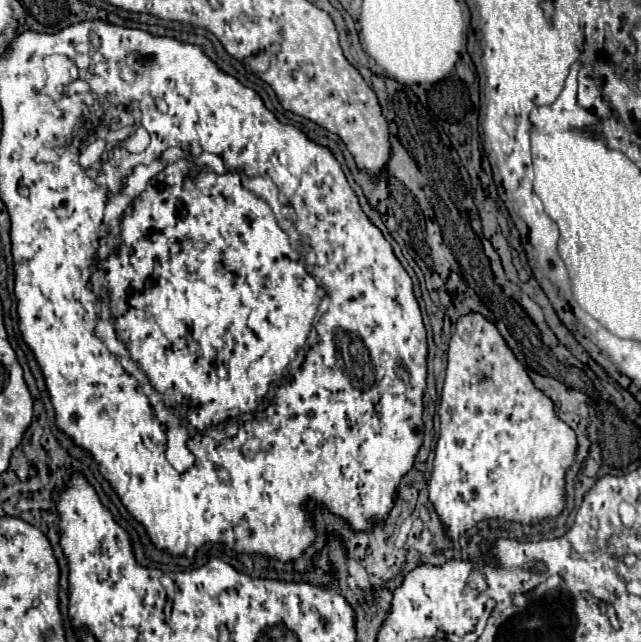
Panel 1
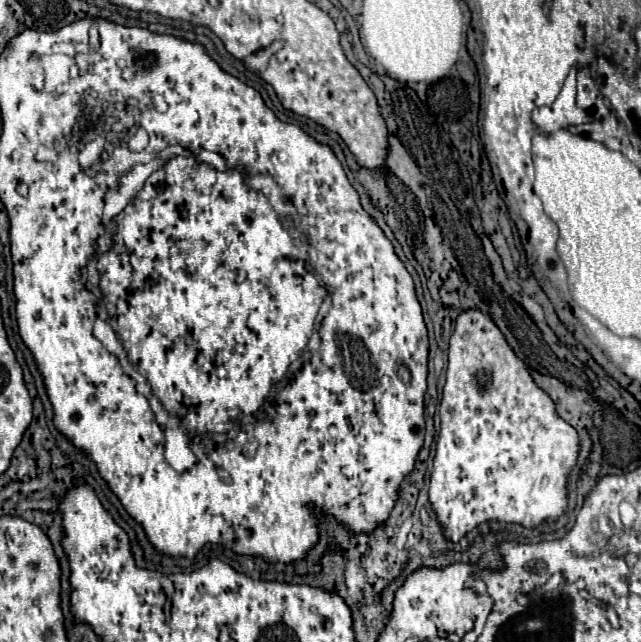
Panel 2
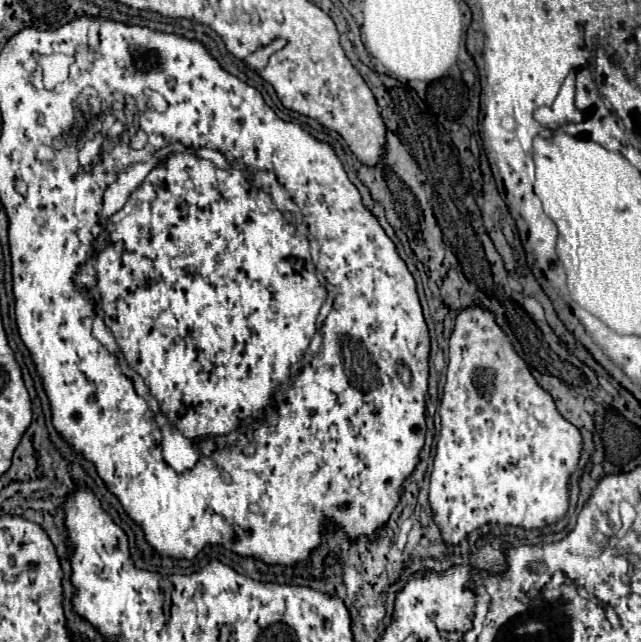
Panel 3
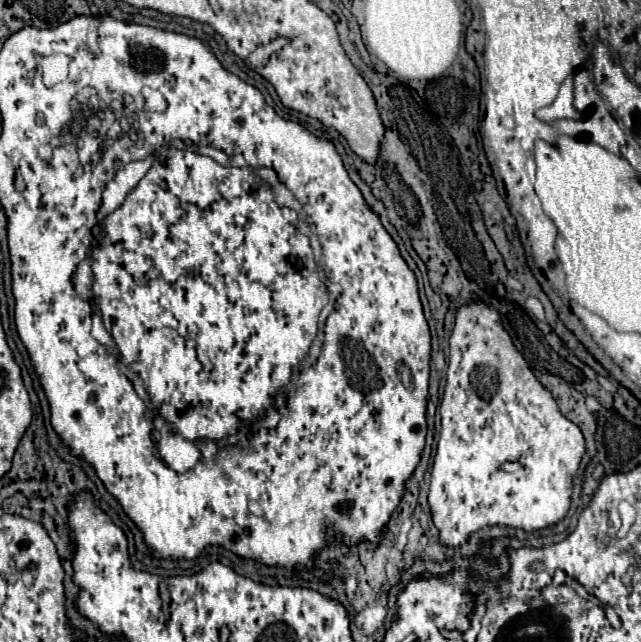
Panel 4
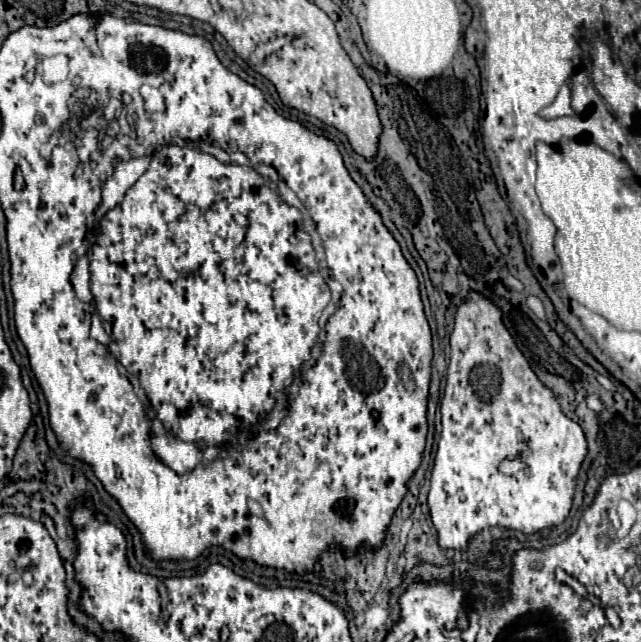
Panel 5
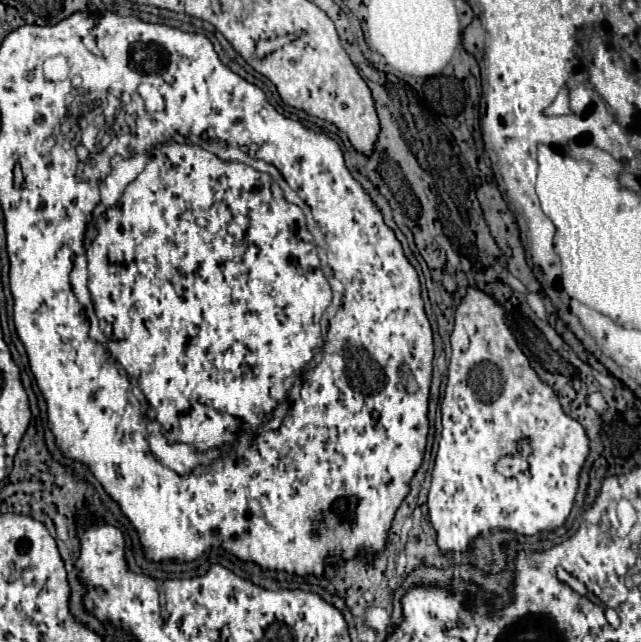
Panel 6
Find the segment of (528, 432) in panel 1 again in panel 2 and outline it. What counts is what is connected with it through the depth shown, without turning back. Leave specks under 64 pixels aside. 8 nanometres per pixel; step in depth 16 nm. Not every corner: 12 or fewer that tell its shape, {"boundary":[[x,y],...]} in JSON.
{"boundary":[[482,312],[450,338],[430,502],[458,542],[564,514],[578,434]]}

